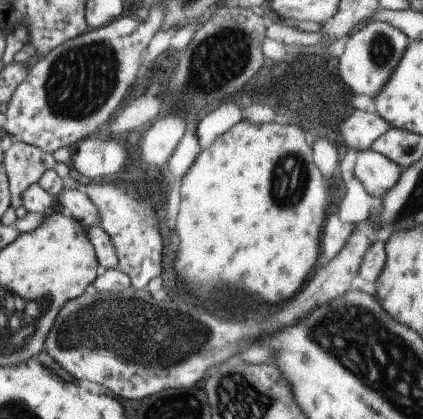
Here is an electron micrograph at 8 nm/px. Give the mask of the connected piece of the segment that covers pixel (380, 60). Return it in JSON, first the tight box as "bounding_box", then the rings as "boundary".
{"bounding_box":[339,19,407,100],"boundary":[[[381,19],[365,22],[358,30],[351,33],[339,56],[341,81],[348,86],[353,95],[367,95],[372,100],[382,88],[384,81],[387,81],[392,69],[395,69],[407,40],[401,31]]]}

